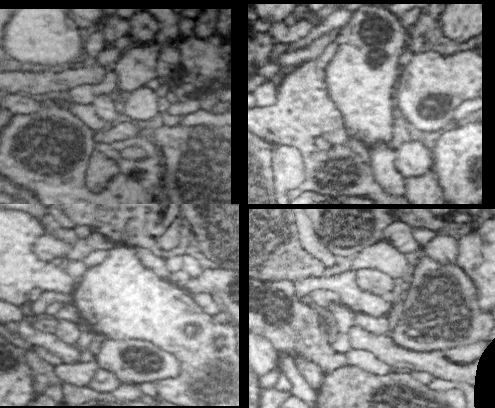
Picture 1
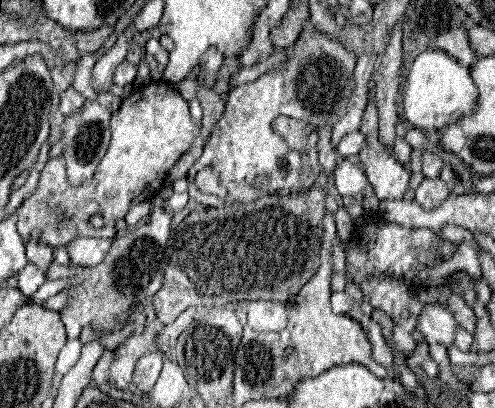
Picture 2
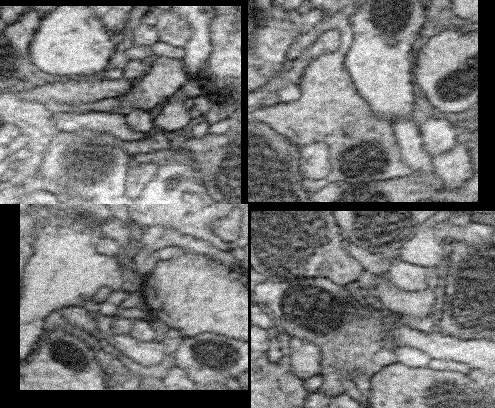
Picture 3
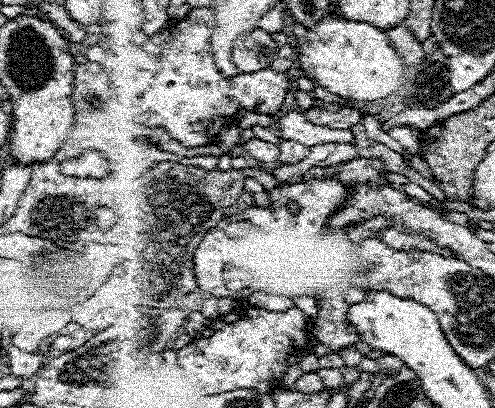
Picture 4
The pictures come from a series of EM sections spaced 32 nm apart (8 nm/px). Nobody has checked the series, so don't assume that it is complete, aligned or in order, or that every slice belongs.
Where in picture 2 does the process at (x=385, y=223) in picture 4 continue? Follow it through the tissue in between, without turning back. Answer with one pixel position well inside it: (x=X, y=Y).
(x=291, y=26)

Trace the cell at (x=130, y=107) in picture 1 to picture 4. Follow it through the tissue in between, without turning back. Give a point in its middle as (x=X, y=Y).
(x=264, y=152)

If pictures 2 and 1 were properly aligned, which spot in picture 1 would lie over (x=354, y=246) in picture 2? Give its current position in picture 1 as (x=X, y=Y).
(x=206, y=94)

